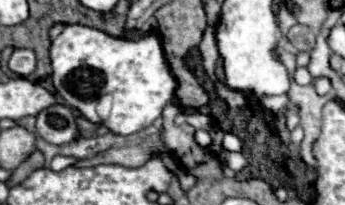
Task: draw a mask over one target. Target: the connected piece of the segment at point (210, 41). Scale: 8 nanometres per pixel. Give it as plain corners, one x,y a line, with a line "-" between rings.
208,26
204,32
204,38
200,42
200,54
202,54
202,66
206,70
206,74
210,74
212,78
212,64
216,64
216,60
220,58
218,48
216,48
216,36
214,36
214,26

